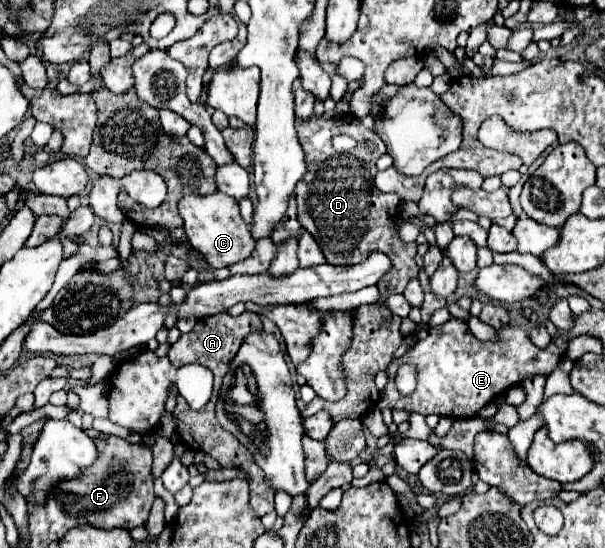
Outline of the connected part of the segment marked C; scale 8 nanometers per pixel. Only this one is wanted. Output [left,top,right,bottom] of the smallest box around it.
[178,191,256,269]

